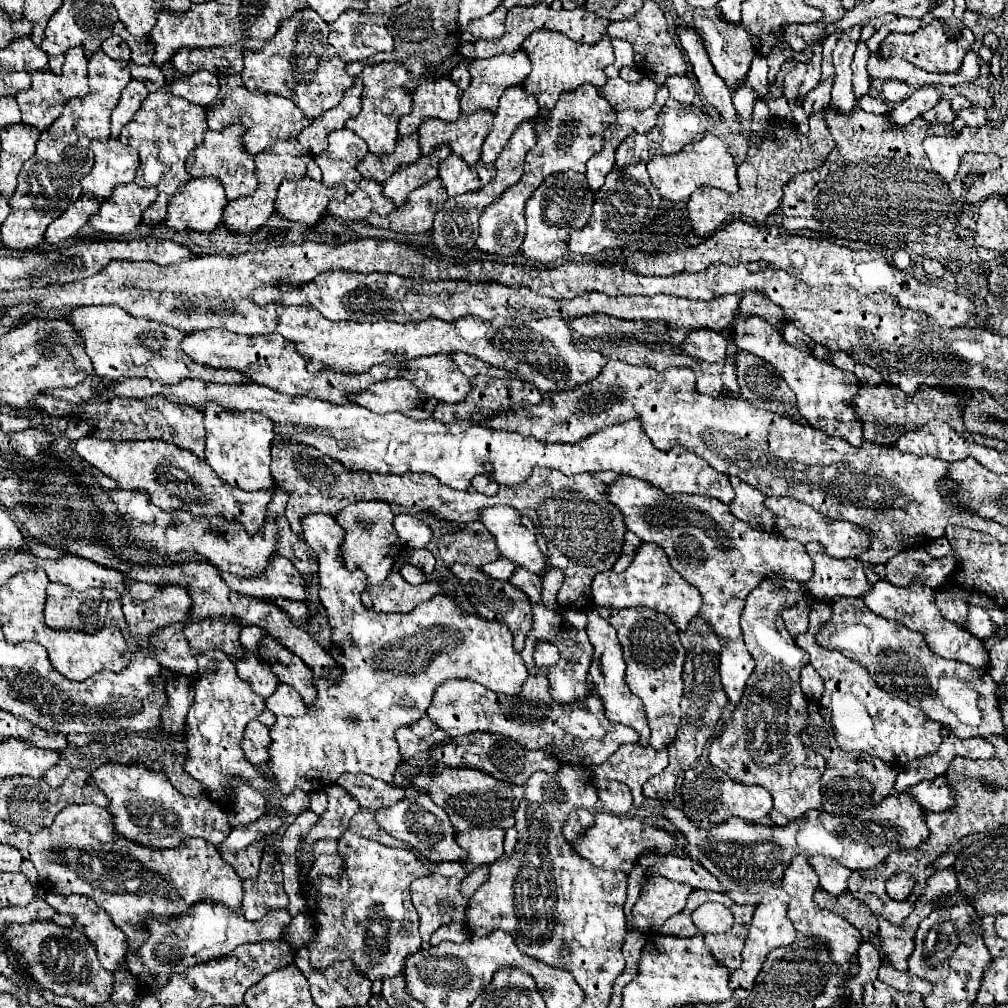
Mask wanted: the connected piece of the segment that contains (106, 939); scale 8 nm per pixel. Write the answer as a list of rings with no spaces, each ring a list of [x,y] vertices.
[[[46,893],[46,901],[50,907],[54,907],[58,913],[72,913],[76,915],[76,929],[82,929],[82,933],[88,937],[90,943],[96,945],[96,951],[98,951],[98,959],[102,963],[104,969],[116,973],[122,969],[122,961],[124,961],[124,955],[126,955],[126,949],[128,949],[128,939],[126,935],[112,925],[110,917],[106,915],[104,909],[100,909],[90,897],[82,897],[82,895],[56,895],[56,893]]]

